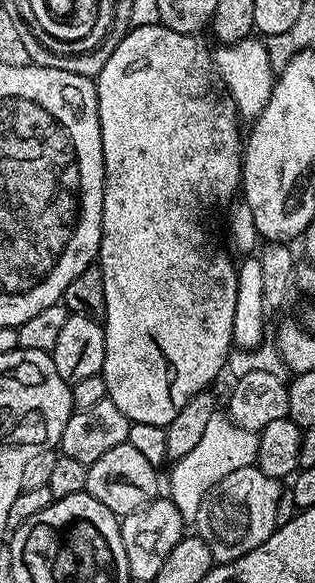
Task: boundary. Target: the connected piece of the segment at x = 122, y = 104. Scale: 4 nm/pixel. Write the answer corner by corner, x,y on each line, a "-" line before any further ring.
160,24
155,26
132,27
129,34
123,36
123,40
119,40
119,48
115,48
115,52
111,52
107,64
103,64
103,68
97,73
95,79
97,84
97,103
99,104
99,128
101,129
101,139
103,140
103,164
105,165
105,191
103,192
103,220
101,221
99,265
103,272
103,292
107,292
107,312
105,313
105,321
103,323
105,327
105,359
103,360
101,374
107,384
107,397
113,401
115,408
119,408
119,412
123,412
129,417
130,423
142,422
143,424
155,424
156,426
169,426
171,420
175,420
175,416
179,416
179,408
183,408
183,404
187,404
187,400
191,400
197,394
202,394
204,390
208,390
214,385
212,382
220,376
221,372
223,374
223,371
226,369
226,363
229,361
229,353
235,346
232,336
232,324
235,319
237,266
235,265
234,260
232,262
232,260
229,259
230,251
226,249
224,245
221,247
220,244
213,239
213,230
209,227
209,210
223,209
222,211
224,211
226,207
238,197
241,186
243,126
241,130
240,124
242,125
242,123
239,121
237,106
233,103
233,100
229,97
228,93
223,89
218,79
217,71
213,65
210,47
205,47
203,39
204,37
195,34
175,32
171,28
167,28

